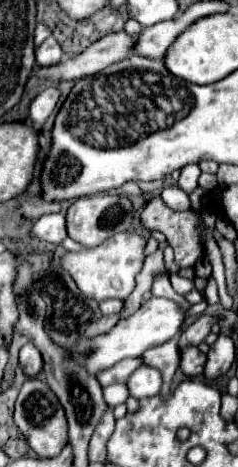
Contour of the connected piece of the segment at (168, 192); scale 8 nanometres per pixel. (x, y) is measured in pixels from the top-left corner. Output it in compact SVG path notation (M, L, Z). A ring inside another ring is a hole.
M165 187L161 193L161 199L167 203L167 207L171 207L175 211L189 211L191 209L189 197L179 187Z

